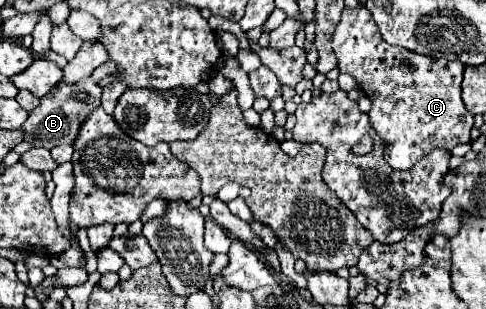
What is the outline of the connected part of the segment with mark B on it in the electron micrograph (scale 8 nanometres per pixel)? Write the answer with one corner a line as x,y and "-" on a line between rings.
83,79
75,85
59,83
51,93
41,97
41,105
33,109
23,123
25,141
29,141
33,147
43,149
53,149
57,145
73,145
79,133
79,125
83,125
83,121
87,119
87,113
93,113
95,107
101,105
101,93
103,87
93,79

